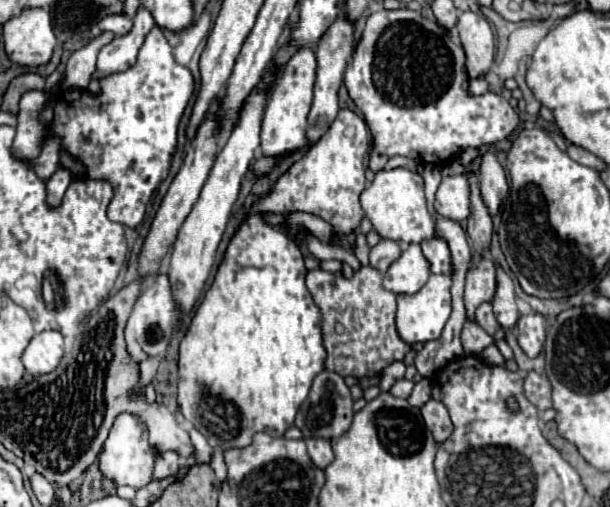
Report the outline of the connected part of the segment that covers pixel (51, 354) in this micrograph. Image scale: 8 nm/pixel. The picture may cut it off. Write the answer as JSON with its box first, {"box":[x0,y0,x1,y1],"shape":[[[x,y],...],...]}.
{"box":[23,331,63,375],"shape":[[[57,331],[37,333],[23,353],[23,363],[29,375],[51,373],[63,357],[63,335]]]}

